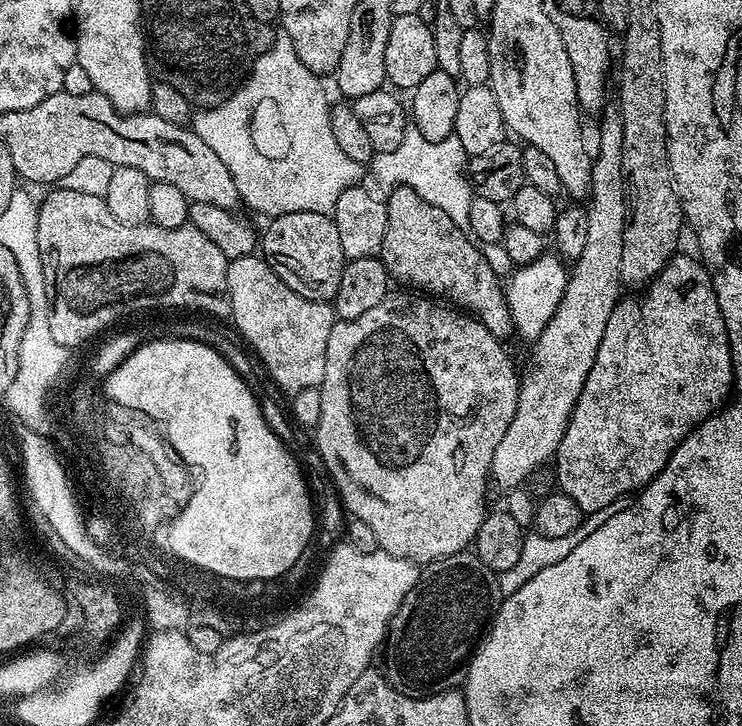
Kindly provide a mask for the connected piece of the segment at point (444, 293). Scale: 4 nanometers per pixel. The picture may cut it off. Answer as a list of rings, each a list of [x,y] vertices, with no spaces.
[[[403,186],[393,187],[387,194],[389,194],[386,196],[388,229],[386,238],[382,242],[379,259],[383,260],[389,277],[393,281],[401,280],[404,283],[401,285],[417,293],[439,298],[475,316],[477,320],[484,323],[486,330],[490,330],[490,334],[494,334],[494,338],[498,338],[501,342],[507,341],[508,332],[510,336],[513,326],[508,303],[504,301],[504,284],[491,259],[485,253],[484,256],[480,253],[481,245],[467,231],[459,229],[448,214],[426,202],[426,199],[420,197],[414,189]]]

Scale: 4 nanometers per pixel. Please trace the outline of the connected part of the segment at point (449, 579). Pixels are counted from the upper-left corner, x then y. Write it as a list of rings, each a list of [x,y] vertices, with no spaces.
[[[465,550],[448,556],[445,560],[434,560],[427,565],[420,573],[420,579],[416,581],[416,585],[406,594],[406,598],[402,602],[402,606],[398,606],[398,610],[392,616],[392,621],[388,624],[386,639],[382,645],[382,656],[384,652],[384,665],[382,671],[384,676],[393,686],[402,694],[407,696],[438,696],[442,692],[451,692],[459,689],[463,685],[464,679],[468,676],[468,664],[472,661],[472,656],[477,648],[480,647],[490,625],[492,619],[496,616],[496,611],[500,608],[500,578],[497,573],[490,570],[490,566],[486,566],[471,551]]]

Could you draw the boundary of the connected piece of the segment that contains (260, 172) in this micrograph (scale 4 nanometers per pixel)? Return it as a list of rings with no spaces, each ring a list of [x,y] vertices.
[[[280,30],[275,33],[270,47],[252,63],[244,83],[233,92],[231,98],[223,100],[217,108],[206,108],[197,111],[190,121],[192,131],[198,134],[198,138],[202,138],[202,142],[206,142],[206,146],[210,146],[210,150],[214,150],[214,154],[218,154],[218,158],[222,158],[226,170],[230,170],[230,178],[234,178],[234,186],[238,186],[241,201],[245,205],[249,204],[254,211],[261,212],[264,218],[281,216],[282,214],[294,214],[295,212],[331,214],[336,209],[336,203],[342,194],[342,190],[357,187],[361,183],[360,172],[362,172],[362,165],[358,162],[353,162],[340,149],[338,142],[334,138],[334,130],[330,130],[330,118],[328,117],[330,99],[328,100],[327,94],[324,93],[324,83],[325,81],[316,73],[311,72],[306,66],[302,66],[302,58],[298,58],[298,54],[294,52],[294,46],[290,42],[290,34]]]

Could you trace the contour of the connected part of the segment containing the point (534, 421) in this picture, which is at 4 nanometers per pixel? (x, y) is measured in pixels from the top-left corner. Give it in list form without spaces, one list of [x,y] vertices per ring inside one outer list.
[[[605,107],[598,123],[602,130],[602,143],[598,154],[592,161],[592,191],[586,200],[590,230],[586,230],[586,247],[582,254],[571,265],[568,286],[558,304],[558,310],[544,328],[540,337],[534,341],[536,348],[532,352],[532,365],[523,369],[518,406],[510,426],[506,426],[506,434],[502,434],[502,442],[498,442],[498,450],[494,450],[491,479],[496,480],[511,490],[521,487],[523,481],[535,468],[551,461],[562,442],[562,434],[566,434],[566,426],[570,422],[570,414],[578,402],[578,394],[582,394],[582,386],[586,382],[586,374],[594,366],[594,358],[598,358],[598,346],[602,346],[602,334],[606,334],[606,322],[610,322],[610,314],[614,314],[614,306],[622,299],[622,234],[628,221],[628,182],[622,166],[622,118],[615,107]]]

